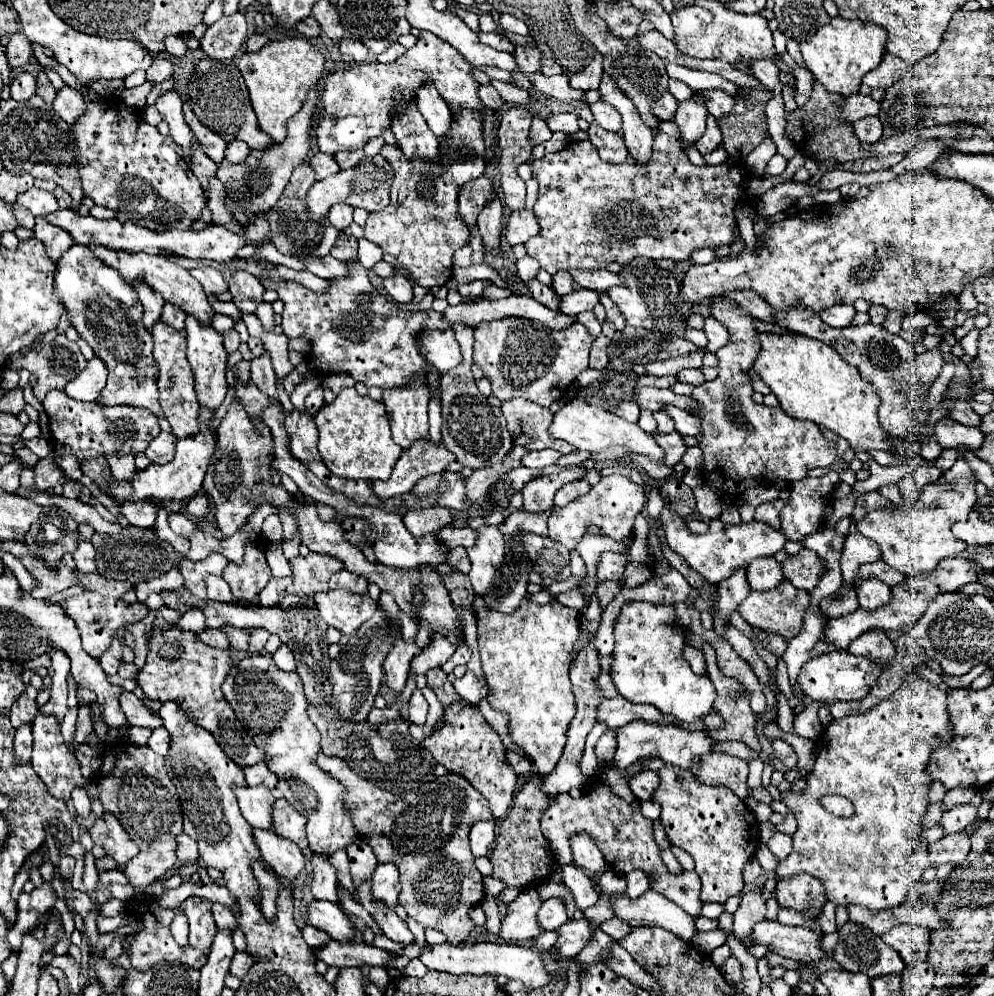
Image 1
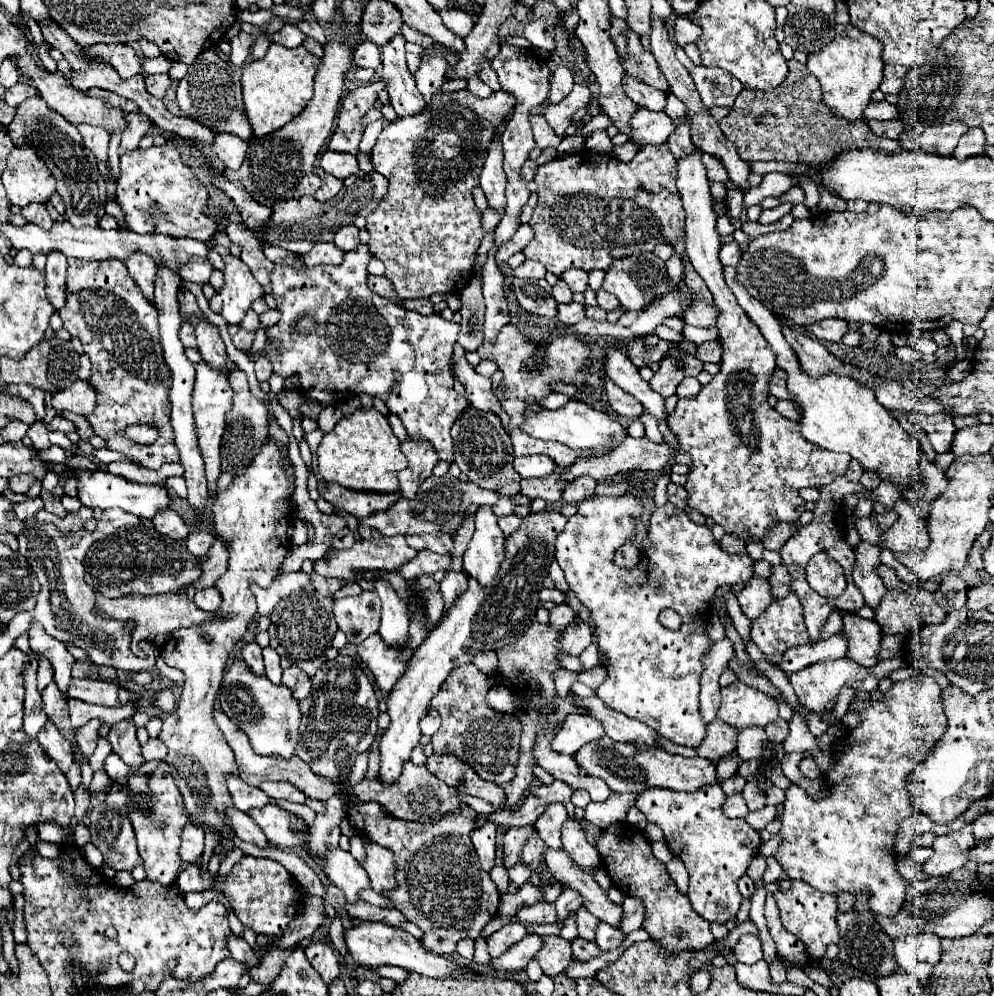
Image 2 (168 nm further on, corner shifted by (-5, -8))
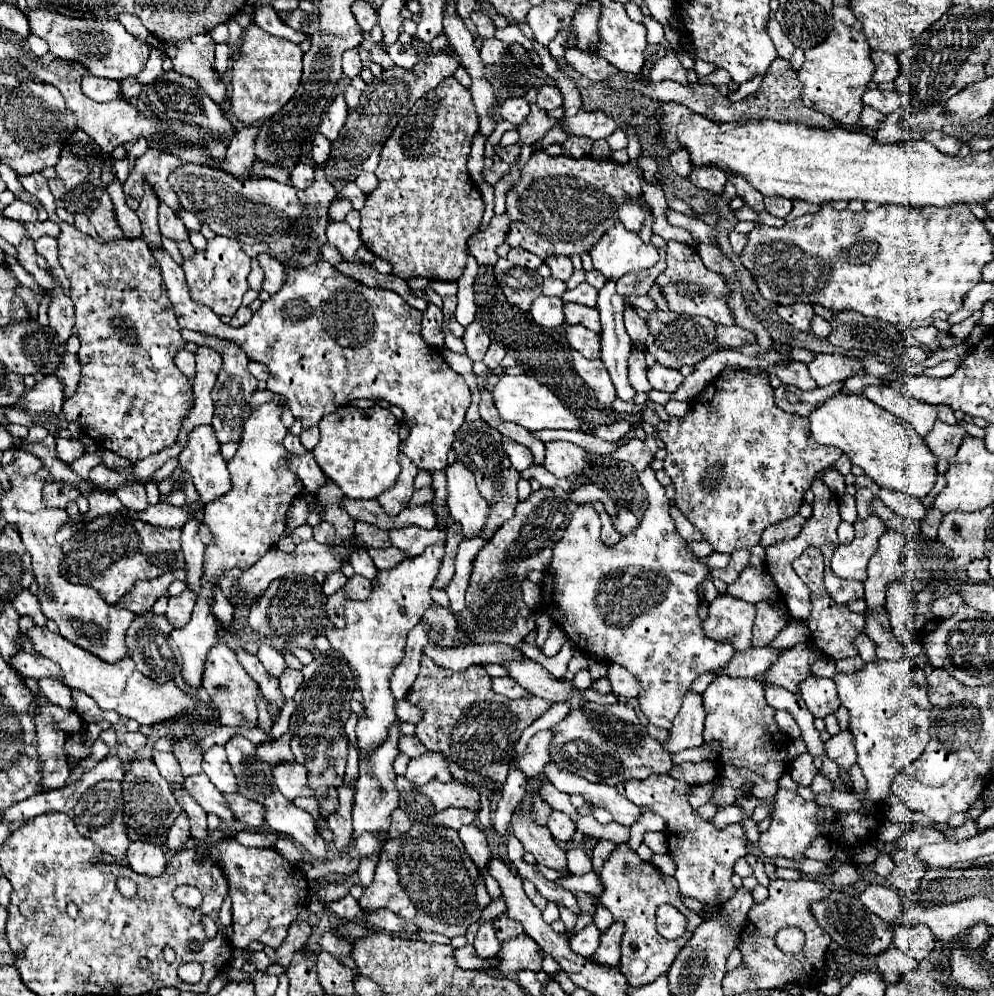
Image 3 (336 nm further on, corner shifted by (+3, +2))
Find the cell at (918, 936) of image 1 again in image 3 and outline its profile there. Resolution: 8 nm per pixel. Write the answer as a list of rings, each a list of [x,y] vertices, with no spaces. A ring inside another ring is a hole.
[[[899,925],[895,927],[893,947],[921,961],[933,947],[937,947],[937,939],[925,925]]]

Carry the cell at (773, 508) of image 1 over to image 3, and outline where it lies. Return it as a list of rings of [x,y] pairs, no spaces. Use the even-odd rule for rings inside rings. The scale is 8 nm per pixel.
[[[793,515],[793,517],[789,517],[789,519],[783,519],[783,521],[767,527],[767,529],[763,531],[763,535],[761,535],[761,545],[767,547],[767,545],[773,545],[773,543],[777,543],[777,541],[781,541],[781,539],[795,537],[795,535],[801,531],[803,523],[805,523],[805,519],[803,519],[801,515]]]

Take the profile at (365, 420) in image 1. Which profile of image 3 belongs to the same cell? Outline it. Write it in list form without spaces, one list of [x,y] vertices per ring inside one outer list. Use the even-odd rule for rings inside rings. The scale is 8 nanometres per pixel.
[[[341,407],[319,421],[319,431],[321,439],[313,449],[315,461],[325,471],[325,475],[339,485],[345,497],[375,499],[395,483],[401,471],[401,465],[397,461],[401,439],[399,421],[387,409]]]

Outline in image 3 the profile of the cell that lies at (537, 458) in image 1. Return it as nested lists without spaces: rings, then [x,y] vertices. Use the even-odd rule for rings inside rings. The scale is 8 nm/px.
[[[503,437],[503,449],[509,455],[509,459],[517,471],[525,471],[527,467],[533,465],[533,455],[531,455],[529,447],[525,447],[509,437]]]

